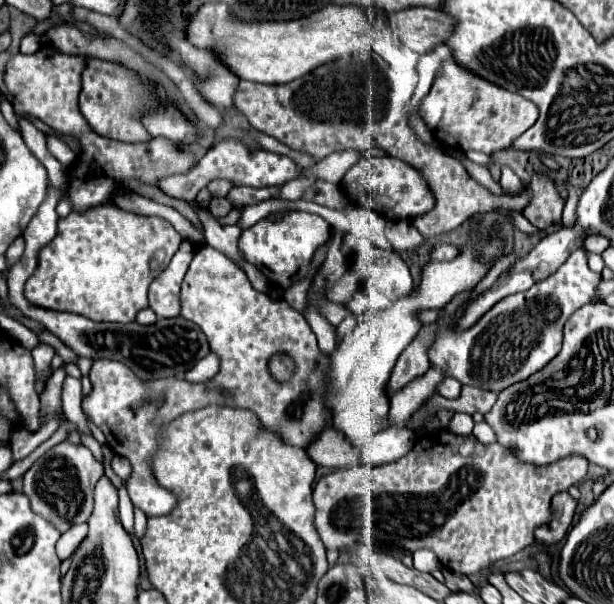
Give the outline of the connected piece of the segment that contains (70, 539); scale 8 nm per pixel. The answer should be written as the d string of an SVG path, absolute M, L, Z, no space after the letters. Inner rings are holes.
M86 523L72 527L70 533L62 533L62 537L60 537L60 559L62 559L62 561L72 555L72 551L74 551L74 549L78 547L78 543L86 537L86 533L88 533L88 525L86 525Z

